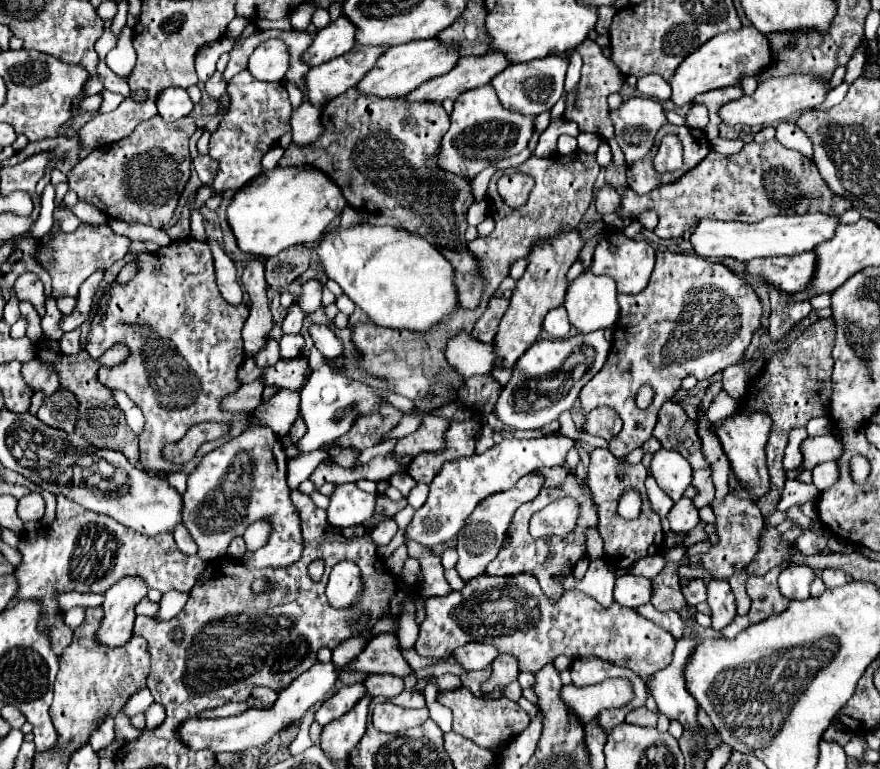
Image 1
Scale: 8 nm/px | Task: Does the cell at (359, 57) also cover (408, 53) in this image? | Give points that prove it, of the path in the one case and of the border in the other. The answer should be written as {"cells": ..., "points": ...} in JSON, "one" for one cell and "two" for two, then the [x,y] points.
{"cells":"two","points":[[355,87],[359,80],[362,80],[365,74],[375,65],[379,56],[388,50],[388,47]]}

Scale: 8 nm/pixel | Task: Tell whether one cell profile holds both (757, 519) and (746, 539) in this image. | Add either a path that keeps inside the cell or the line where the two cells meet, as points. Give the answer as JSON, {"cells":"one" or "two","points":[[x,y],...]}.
{"cells":"one","points":[[753,530]]}

